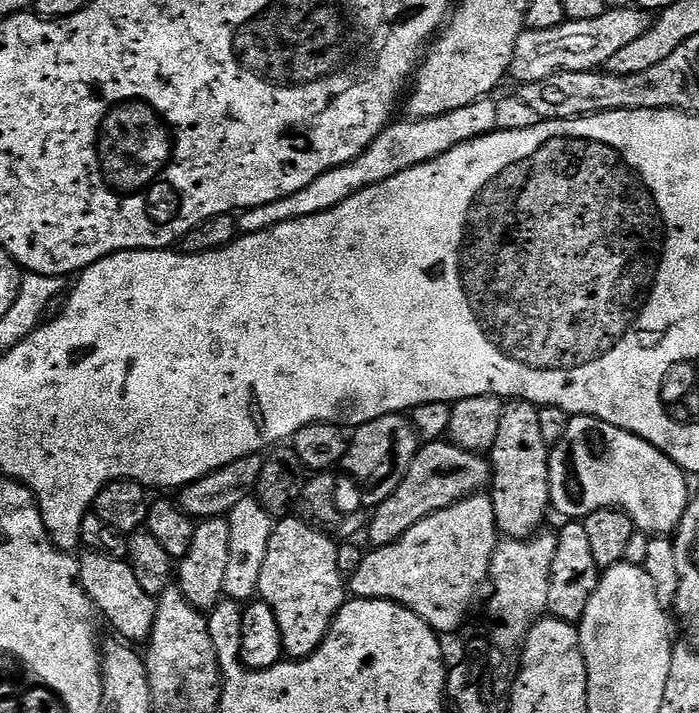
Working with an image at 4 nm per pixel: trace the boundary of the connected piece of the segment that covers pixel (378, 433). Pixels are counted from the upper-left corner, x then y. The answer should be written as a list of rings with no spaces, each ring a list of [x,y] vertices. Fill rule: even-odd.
[[[404,414],[374,418],[359,425],[351,433],[342,468],[348,471],[349,478],[360,487],[360,500],[365,504],[365,509],[377,508],[386,502],[386,498],[390,498],[390,494],[394,494],[394,490],[398,490],[398,482],[406,478],[406,470],[410,470],[410,462],[414,462],[420,447],[422,441],[416,434],[416,427]]]

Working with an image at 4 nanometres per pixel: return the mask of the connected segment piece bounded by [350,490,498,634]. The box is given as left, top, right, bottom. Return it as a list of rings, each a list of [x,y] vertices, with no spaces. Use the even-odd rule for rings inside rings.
[[[480,490],[465,496],[454,506],[446,506],[410,526],[398,542],[390,542],[390,546],[372,548],[358,566],[358,570],[350,577],[350,592],[353,597],[362,600],[395,600],[396,603],[409,608],[418,618],[422,618],[438,634],[456,632],[468,620],[472,607],[476,604],[476,595],[480,587],[489,583],[491,556],[498,541],[494,502],[487,491]]]

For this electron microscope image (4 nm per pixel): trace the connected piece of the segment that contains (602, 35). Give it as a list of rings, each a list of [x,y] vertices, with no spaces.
[[[633,6],[611,9],[604,12],[602,18],[568,20],[563,24],[559,24],[557,28],[551,28],[550,30],[528,28],[518,38],[518,44],[514,46],[514,56],[510,69],[511,79],[516,79],[516,82],[520,84],[529,84],[530,82],[538,82],[547,76],[553,76],[558,71],[586,73],[599,69],[601,66],[607,65],[611,55],[615,54],[617,50],[622,50],[622,46],[634,42],[634,38],[638,38],[639,35],[646,34],[646,30],[650,27],[652,21],[653,17],[645,9]]]

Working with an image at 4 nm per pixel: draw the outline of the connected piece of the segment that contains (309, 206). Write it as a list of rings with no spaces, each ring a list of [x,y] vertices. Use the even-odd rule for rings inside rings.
[[[492,96],[478,98],[478,102],[470,102],[470,106],[462,106],[462,110],[450,110],[450,114],[442,114],[434,118],[418,120],[415,118],[397,119],[389,122],[384,129],[370,142],[370,146],[348,164],[326,170],[310,186],[298,190],[298,194],[290,194],[290,198],[278,198],[278,202],[270,202],[266,206],[245,208],[239,213],[238,228],[241,233],[261,232],[279,224],[290,222],[294,218],[306,218],[310,214],[320,214],[338,206],[338,202],[346,202],[358,190],[371,184],[384,182],[410,166],[418,166],[441,156],[454,146],[472,140],[475,136],[484,136],[487,132],[497,131],[498,125],[492,121],[492,107],[497,101]]]

